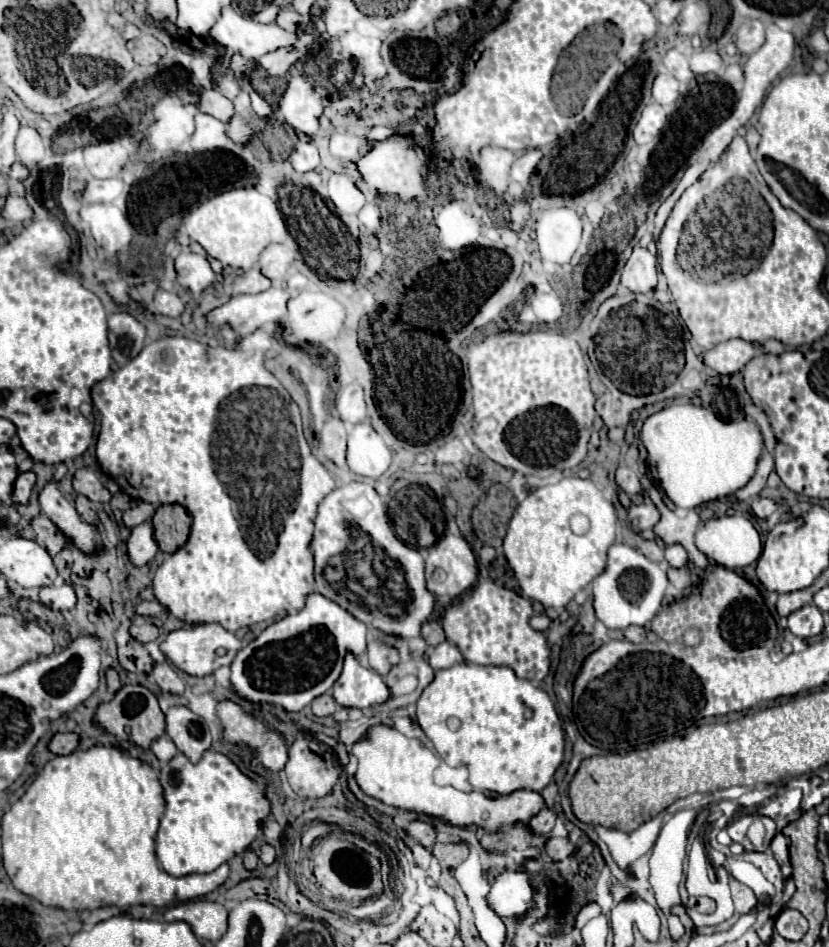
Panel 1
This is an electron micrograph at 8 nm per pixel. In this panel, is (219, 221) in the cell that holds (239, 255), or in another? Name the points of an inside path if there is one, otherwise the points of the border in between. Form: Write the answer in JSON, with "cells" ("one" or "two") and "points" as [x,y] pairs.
{"cells":"one","points":[[226,240]]}

